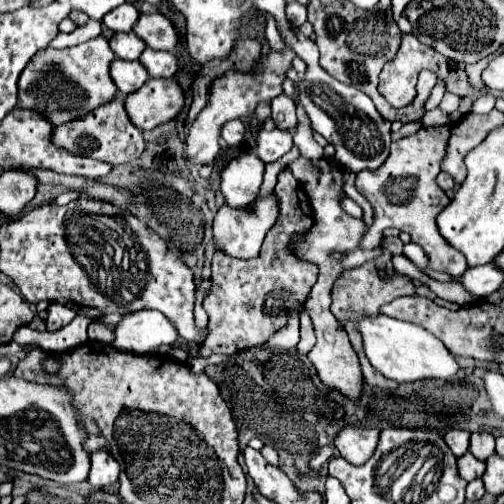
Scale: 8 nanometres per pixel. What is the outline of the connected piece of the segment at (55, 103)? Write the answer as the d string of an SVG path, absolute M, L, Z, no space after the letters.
M103 36L63 50L39 50L29 60L23 76L19 76L19 106L39 112L53 126L87 116L87 112L93 112L99 104L109 104L117 96L117 88L109 76L113 58L115 56Z

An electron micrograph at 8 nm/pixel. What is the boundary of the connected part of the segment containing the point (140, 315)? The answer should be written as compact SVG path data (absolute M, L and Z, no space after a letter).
M155 310L127 312L115 326L115 340L111 346L123 352L145 354L157 346L169 346L179 338L175 326Z

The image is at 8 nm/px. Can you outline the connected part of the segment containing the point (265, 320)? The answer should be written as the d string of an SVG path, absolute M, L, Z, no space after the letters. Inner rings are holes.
M285 168L278 175L274 192L279 197L281 214L275 226L267 232L263 248L257 258L239 260L239 258L227 256L225 252L215 250L211 290L203 300L203 308L209 314L209 326L207 326L205 342L197 350L199 356L235 354L235 352L265 344L277 330L281 330L287 324L287 312L297 310L299 306L305 304L311 286L317 282L317 266L311 262L303 262L289 252L291 236L295 232L305 232L313 226L309 200L289 168ZM271 292L285 292L285 298L281 300L281 304L273 304L273 308L277 306L283 308L283 314L279 316L275 316L275 310L271 308L271 304L265 304Z

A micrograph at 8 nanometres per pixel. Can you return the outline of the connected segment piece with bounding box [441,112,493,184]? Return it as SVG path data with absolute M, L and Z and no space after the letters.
M467 112L457 126L451 130L447 156L441 162L441 170L449 172L457 184L465 180L465 154L471 152L479 142L493 130L493 116Z

